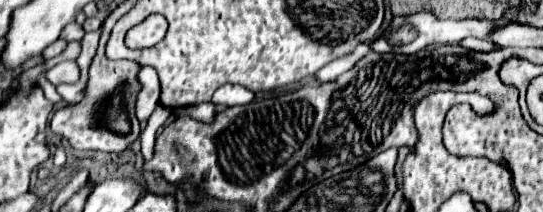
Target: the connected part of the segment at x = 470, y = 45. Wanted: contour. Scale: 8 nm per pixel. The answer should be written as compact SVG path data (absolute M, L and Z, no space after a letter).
M466 37L466 39L462 39L458 45L466 47L466 49L472 49L472 51L490 51L490 49L494 47L492 43L484 41L484 39L476 39L476 37Z

